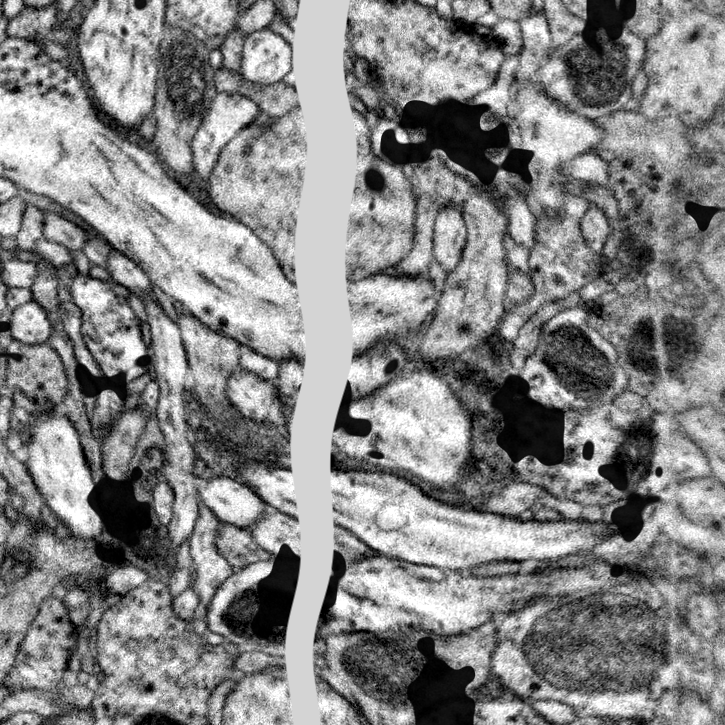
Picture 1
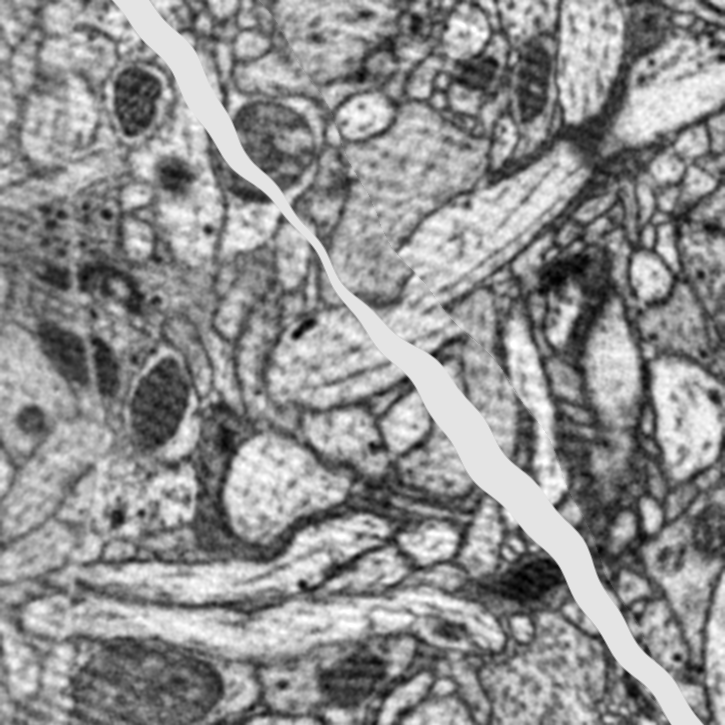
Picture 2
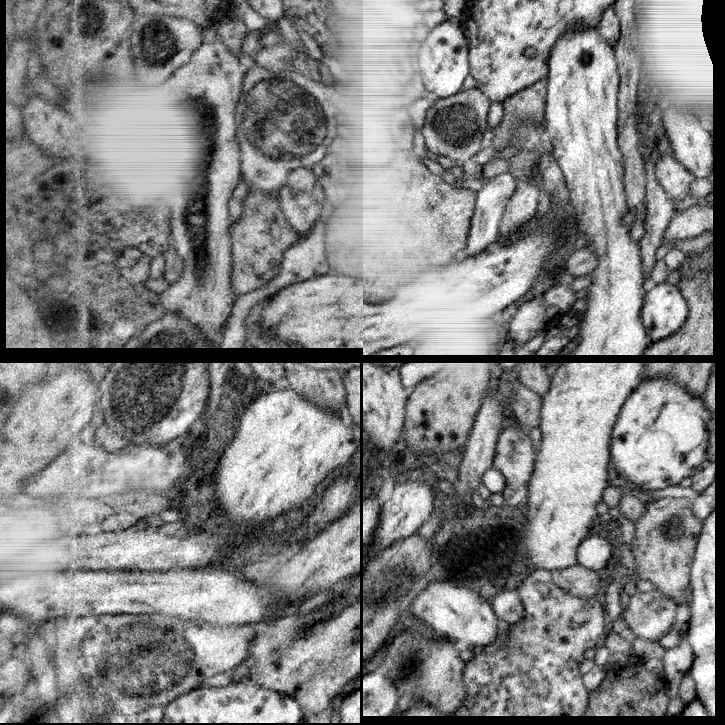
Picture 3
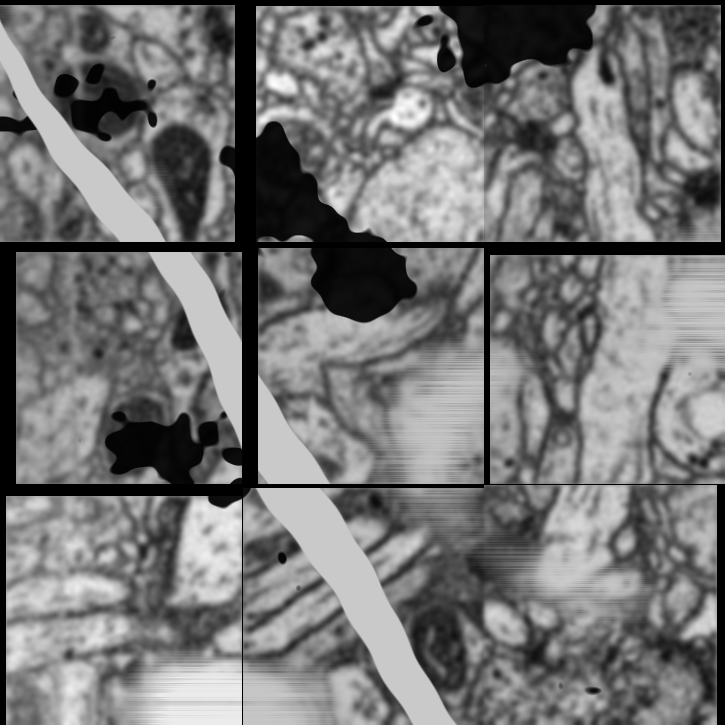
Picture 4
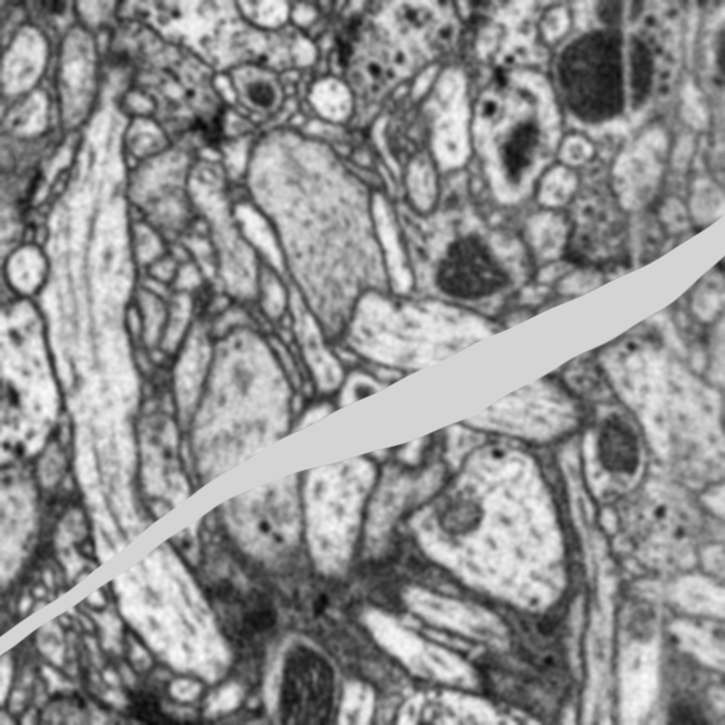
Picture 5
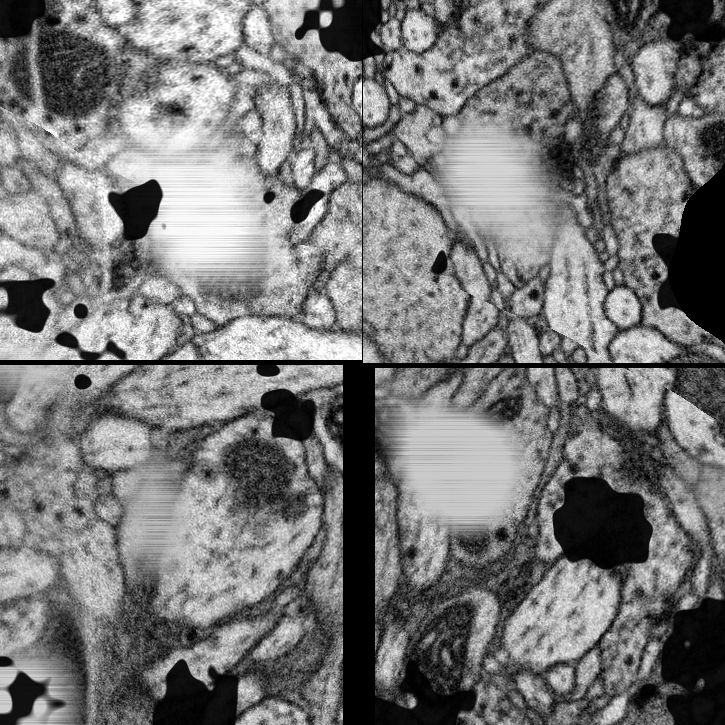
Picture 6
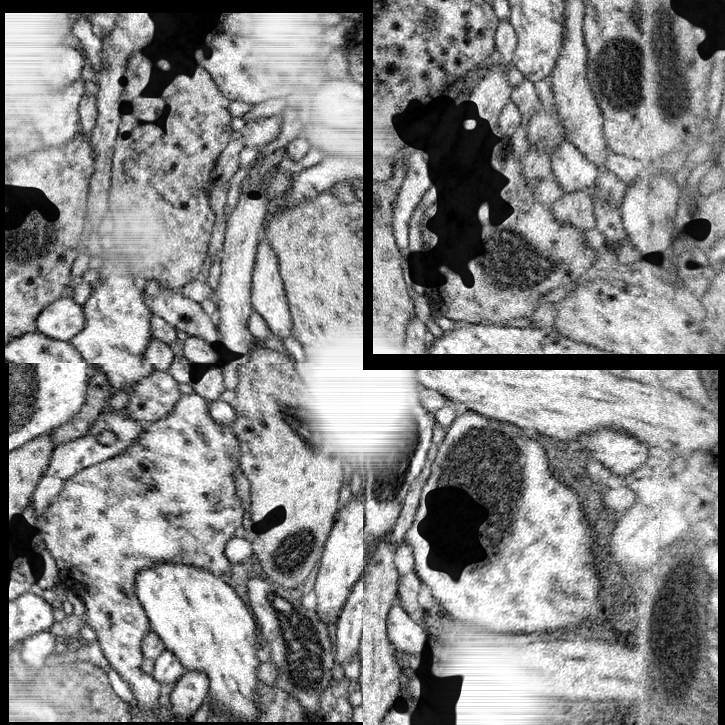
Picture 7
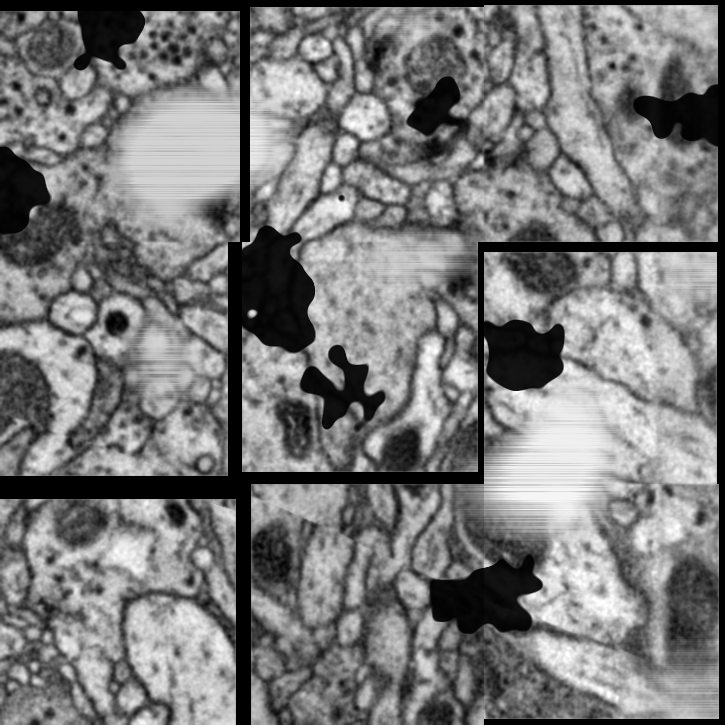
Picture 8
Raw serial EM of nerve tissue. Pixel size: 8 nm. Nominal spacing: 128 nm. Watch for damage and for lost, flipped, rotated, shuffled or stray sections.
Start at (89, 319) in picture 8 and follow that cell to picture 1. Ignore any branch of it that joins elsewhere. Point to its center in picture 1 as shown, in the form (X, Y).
(30, 325)

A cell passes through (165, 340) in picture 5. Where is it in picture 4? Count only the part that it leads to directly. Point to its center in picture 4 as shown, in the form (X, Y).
(553, 330)

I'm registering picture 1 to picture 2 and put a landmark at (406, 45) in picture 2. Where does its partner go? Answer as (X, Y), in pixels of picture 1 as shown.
(363, 64)

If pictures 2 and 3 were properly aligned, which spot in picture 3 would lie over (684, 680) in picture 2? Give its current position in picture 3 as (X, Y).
(673, 649)

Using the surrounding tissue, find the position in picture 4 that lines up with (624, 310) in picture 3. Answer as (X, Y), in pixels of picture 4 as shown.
(650, 294)

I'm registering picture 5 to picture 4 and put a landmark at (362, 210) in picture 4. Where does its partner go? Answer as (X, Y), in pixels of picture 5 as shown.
(375, 215)

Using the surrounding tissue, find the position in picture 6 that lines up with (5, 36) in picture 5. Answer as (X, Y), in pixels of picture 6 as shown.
(683, 63)

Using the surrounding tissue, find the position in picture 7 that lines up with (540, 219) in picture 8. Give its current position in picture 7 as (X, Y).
(527, 207)

